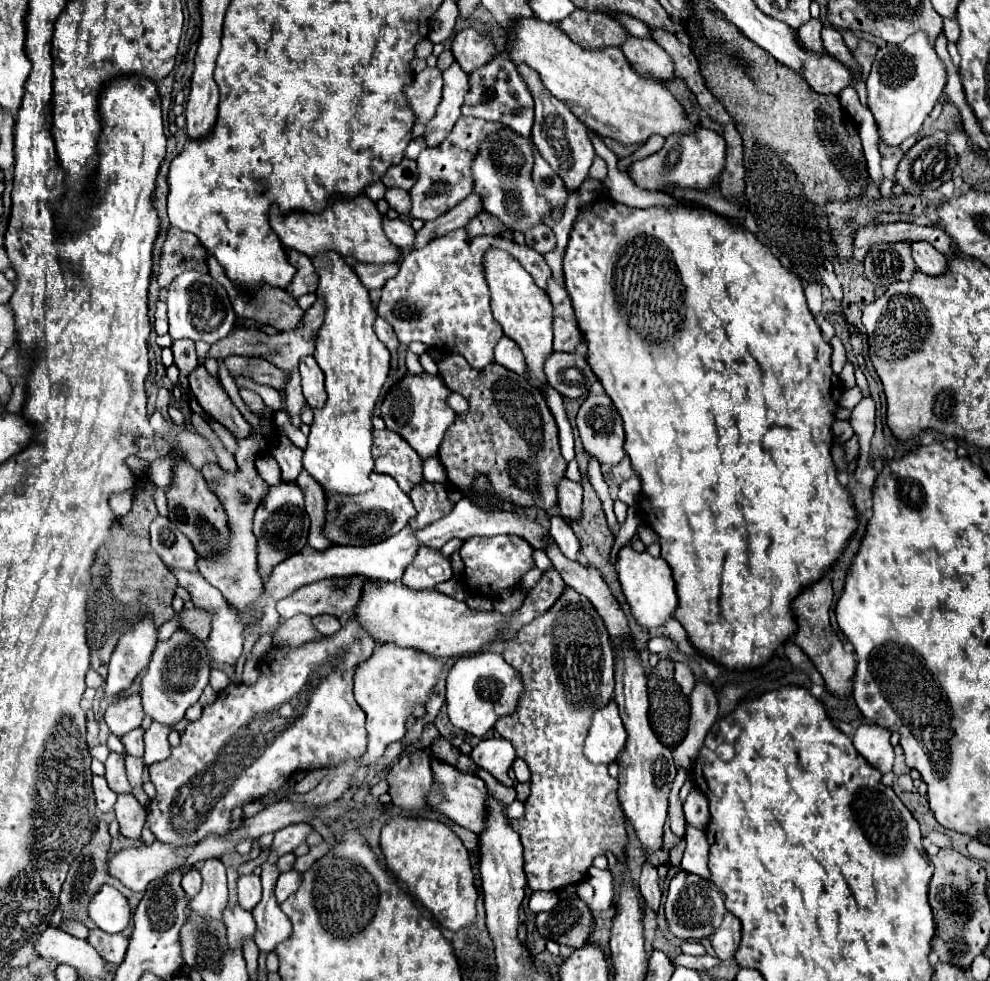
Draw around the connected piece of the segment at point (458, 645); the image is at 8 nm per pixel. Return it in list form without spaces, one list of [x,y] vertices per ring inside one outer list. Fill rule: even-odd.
[[[369,582],[361,604],[355,608],[357,620],[363,628],[373,634],[377,642],[395,642],[403,648],[417,648],[437,658],[457,658],[469,652],[481,652],[503,632],[505,616],[491,610],[471,610],[465,602],[445,596],[437,590],[409,590],[399,582]]]

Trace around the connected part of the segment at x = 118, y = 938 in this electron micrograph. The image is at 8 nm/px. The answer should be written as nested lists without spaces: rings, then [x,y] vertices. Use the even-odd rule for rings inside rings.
[[[91,930],[89,936],[89,944],[93,944],[93,948],[97,948],[97,952],[111,964],[121,964],[127,952],[127,944],[129,938],[123,932],[117,934],[107,934],[103,930]]]

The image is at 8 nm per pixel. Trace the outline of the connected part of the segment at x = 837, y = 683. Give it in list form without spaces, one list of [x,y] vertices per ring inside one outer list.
[[[821,578],[807,590],[803,590],[795,602],[793,612],[797,614],[797,634],[793,636],[793,642],[809,656],[809,660],[815,664],[819,674],[825,680],[825,688],[837,696],[837,698],[849,698],[853,694],[853,674],[855,674],[855,656],[851,652],[845,652],[841,640],[837,638],[835,630],[829,622],[829,608],[833,602],[833,588],[829,578]]]

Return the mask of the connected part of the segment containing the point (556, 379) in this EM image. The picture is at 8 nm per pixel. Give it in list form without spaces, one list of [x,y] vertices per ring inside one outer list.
[[[555,352],[545,362],[545,374],[549,384],[565,398],[579,398],[591,390],[591,384],[597,382],[591,366],[585,356]]]

